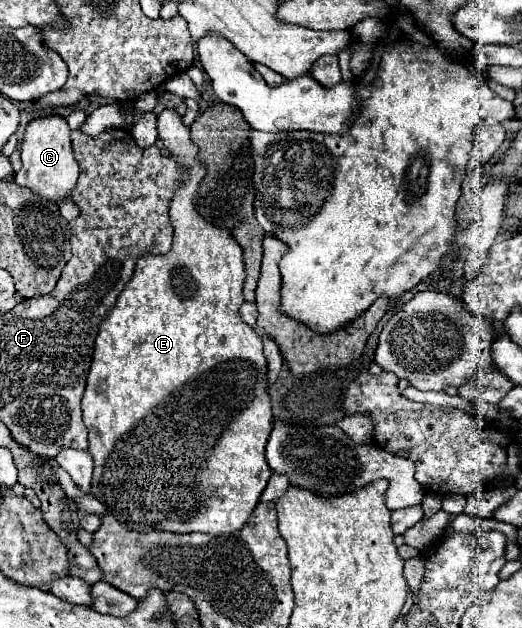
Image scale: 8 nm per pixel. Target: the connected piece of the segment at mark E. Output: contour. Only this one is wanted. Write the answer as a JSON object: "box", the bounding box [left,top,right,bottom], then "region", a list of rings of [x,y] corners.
{"box":[82,109,272,535],"region":[[[164,109],[158,115],[158,135],[164,147],[170,151],[172,157],[178,157],[176,163],[188,171],[188,179],[176,189],[170,201],[170,219],[174,225],[174,241],[172,249],[166,255],[144,255],[134,267],[132,279],[126,283],[122,293],[116,299],[116,305],[110,309],[110,315],[102,319],[98,325],[98,335],[94,343],[92,367],[88,373],[86,391],[82,397],[82,413],[84,425],[88,427],[88,453],[94,459],[94,477],[92,477],[92,491],[90,495],[96,497],[100,503],[106,505],[108,513],[112,513],[120,523],[128,525],[134,531],[146,531],[148,527],[172,533],[208,533],[208,535],[226,535],[238,531],[252,515],[254,507],[260,501],[260,495],[272,475],[266,459],[264,447],[266,439],[272,431],[272,409],[270,409],[270,395],[266,389],[266,363],[262,353],[262,337],[248,325],[242,323],[238,309],[244,303],[242,285],[244,285],[244,261],[242,261],[242,247],[232,239],[230,231],[224,227],[216,227],[208,223],[196,209],[198,201],[198,185],[200,179],[206,175],[206,167],[196,159],[198,147],[190,139],[190,129],[184,127],[182,119],[172,109]]]}

